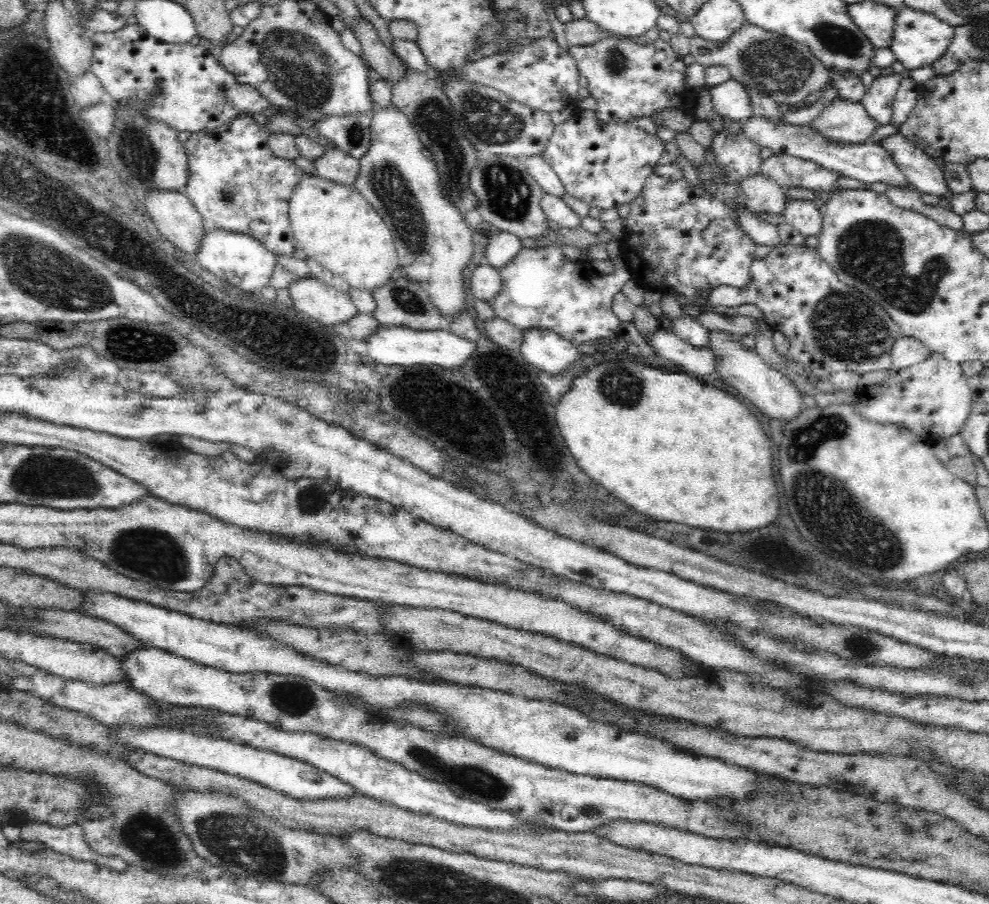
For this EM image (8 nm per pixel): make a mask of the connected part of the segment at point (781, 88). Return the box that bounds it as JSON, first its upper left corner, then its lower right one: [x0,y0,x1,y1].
[690,22,830,106]

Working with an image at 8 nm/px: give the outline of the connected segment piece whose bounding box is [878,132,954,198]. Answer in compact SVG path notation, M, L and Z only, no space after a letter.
M900 132L894 136L886 136L878 142L886 152L890 152L892 162L904 172L910 186L914 186L920 194L936 194L940 198L954 196L950 190L944 172L934 164L926 152L914 144L910 144Z

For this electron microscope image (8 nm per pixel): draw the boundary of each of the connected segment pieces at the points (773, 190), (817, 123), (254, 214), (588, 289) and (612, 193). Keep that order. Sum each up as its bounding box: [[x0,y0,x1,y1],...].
[[736,174,788,216],[808,98,880,144],[184,116,304,256],[490,248,632,346],[542,108,666,210]]

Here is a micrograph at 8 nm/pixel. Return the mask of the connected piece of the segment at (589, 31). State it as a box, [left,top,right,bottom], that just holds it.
[566,18,660,46]

